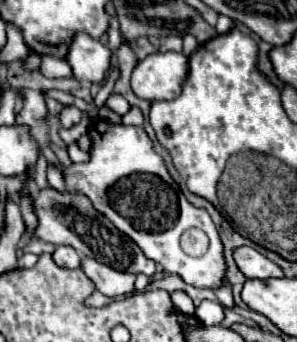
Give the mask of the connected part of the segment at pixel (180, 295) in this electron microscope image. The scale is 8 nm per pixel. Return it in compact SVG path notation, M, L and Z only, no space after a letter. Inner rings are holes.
M181 289L171 293L171 301L173 301L175 307L181 309L181 313L185 313L185 315L193 315L195 313L195 305L193 305L191 297L185 291L181 291Z

